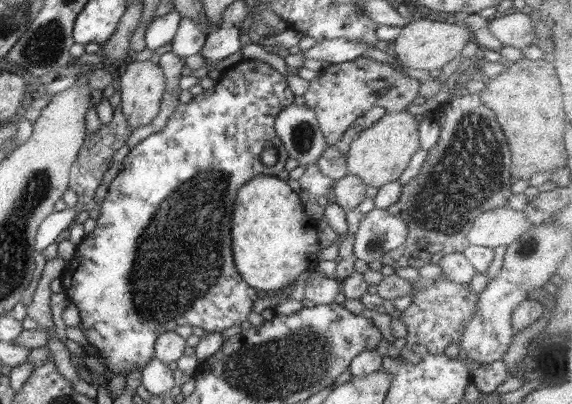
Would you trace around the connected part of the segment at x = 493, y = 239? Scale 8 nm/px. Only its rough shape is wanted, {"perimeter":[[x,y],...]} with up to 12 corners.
{"perimeter":[[505,206],[479,213],[467,238],[508,247],[531,228],[524,211]]}

